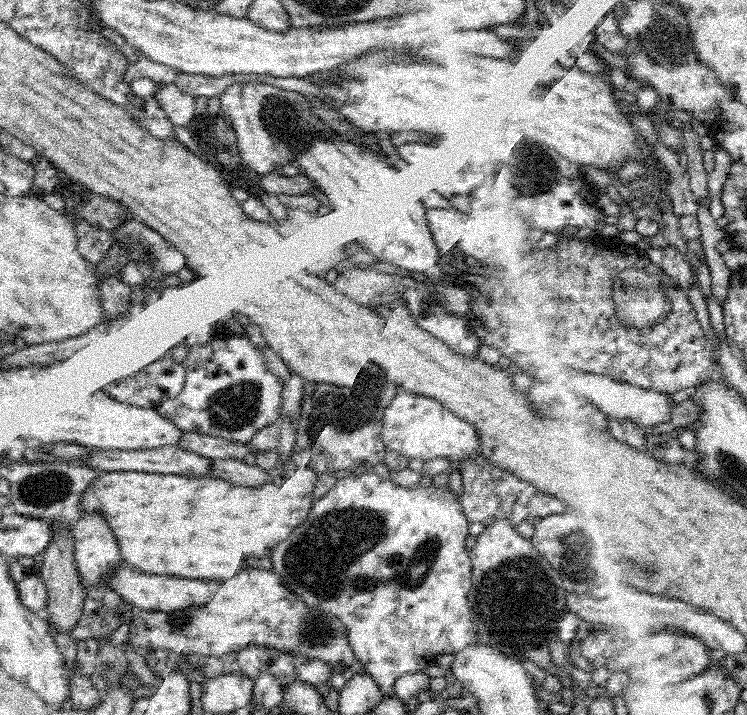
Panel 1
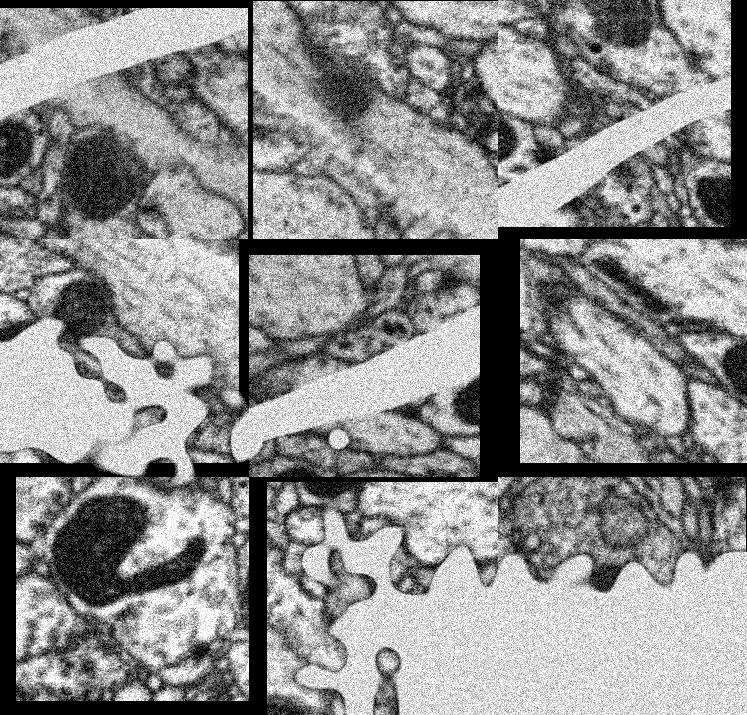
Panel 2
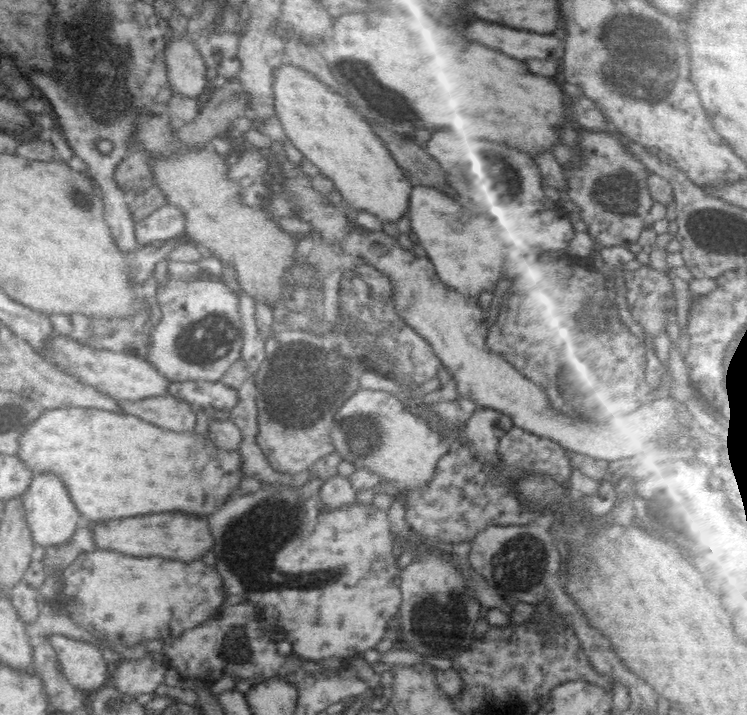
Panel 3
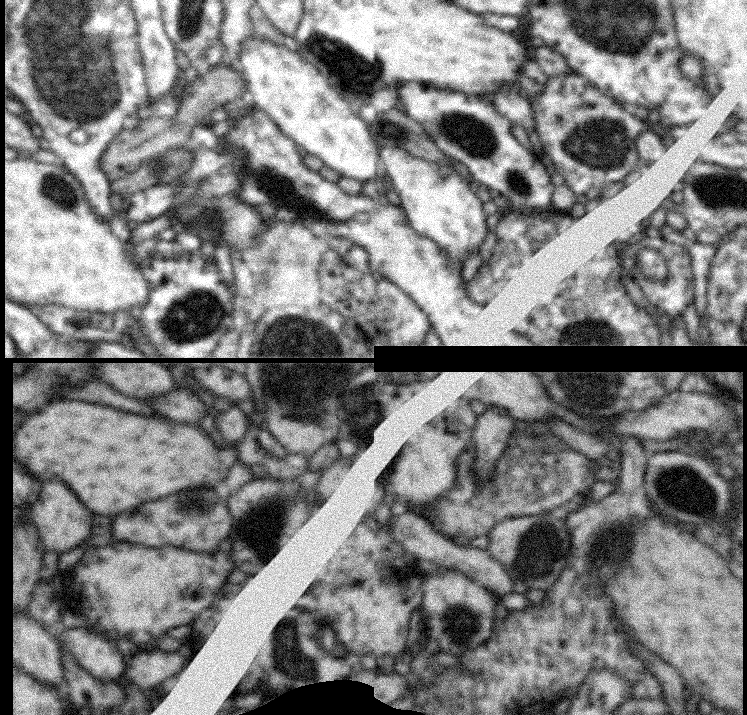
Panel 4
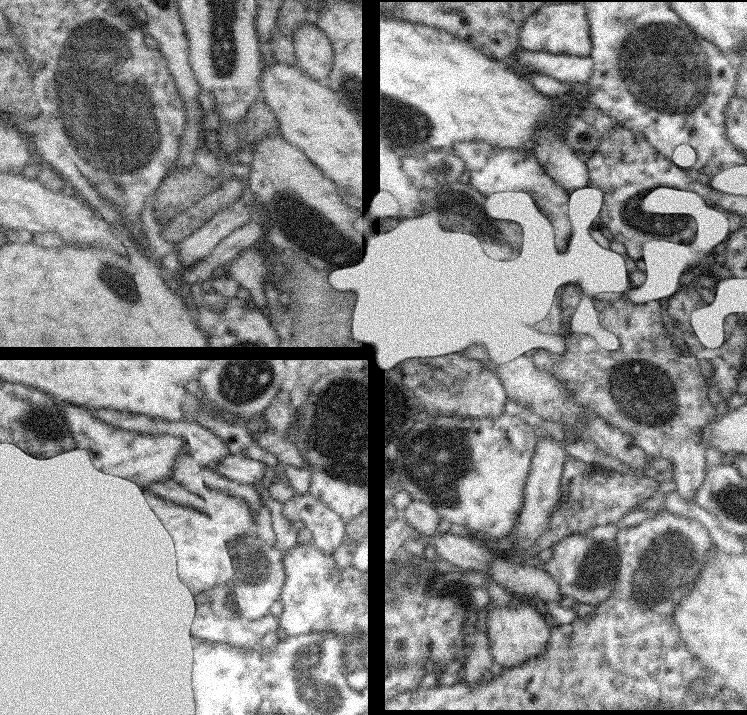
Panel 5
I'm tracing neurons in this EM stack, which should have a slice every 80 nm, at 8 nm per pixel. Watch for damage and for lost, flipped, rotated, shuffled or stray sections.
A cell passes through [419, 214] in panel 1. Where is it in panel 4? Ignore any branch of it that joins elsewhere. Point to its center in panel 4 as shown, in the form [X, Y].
[299, 99]

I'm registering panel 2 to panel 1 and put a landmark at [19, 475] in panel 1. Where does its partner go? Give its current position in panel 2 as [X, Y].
[269, 472]

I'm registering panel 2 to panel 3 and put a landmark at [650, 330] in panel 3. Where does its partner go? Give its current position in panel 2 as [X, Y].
[680, 525]

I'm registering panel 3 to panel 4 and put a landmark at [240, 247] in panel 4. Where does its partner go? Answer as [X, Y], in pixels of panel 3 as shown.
[255, 269]

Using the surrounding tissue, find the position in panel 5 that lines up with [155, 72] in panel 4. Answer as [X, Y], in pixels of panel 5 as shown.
[188, 113]

